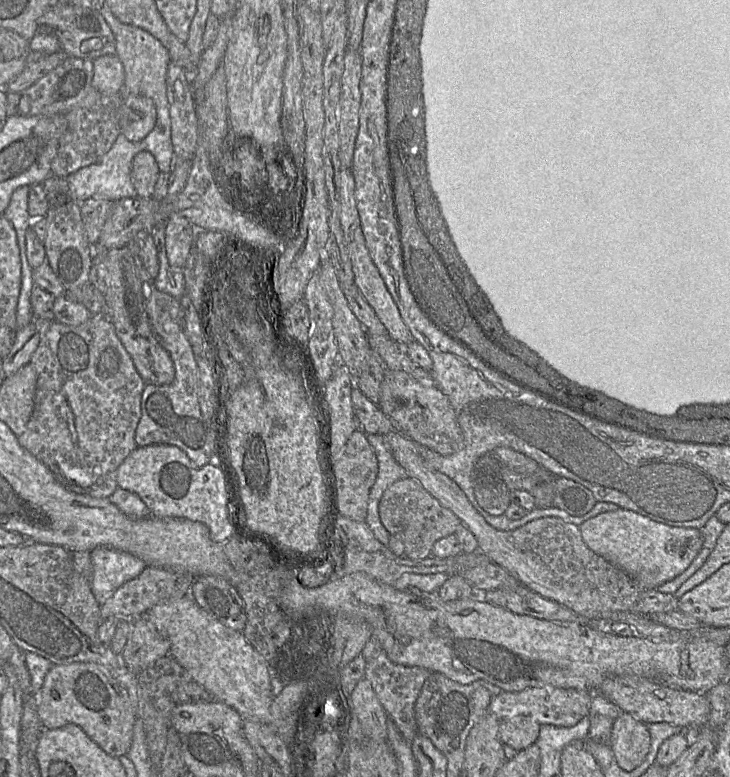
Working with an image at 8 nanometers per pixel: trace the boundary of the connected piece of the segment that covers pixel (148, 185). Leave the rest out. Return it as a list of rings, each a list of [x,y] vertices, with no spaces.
[[[148,151],[139,152],[133,159],[131,181],[139,198],[152,198],[160,170],[154,156]]]

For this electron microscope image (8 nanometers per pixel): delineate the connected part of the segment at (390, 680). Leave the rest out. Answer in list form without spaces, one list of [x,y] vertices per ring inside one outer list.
[[[383,649],[376,657],[369,660],[365,666],[364,677],[370,681],[387,716],[395,723],[404,739],[410,744],[412,744],[417,735],[417,725],[414,716],[415,702],[424,682],[431,673],[433,672],[423,667],[404,666],[393,663],[389,660]]]

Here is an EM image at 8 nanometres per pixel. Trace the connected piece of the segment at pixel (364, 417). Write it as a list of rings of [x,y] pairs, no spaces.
[[[353,383],[351,401],[360,429],[364,433],[387,434],[396,431],[393,422],[377,404],[370,401]]]

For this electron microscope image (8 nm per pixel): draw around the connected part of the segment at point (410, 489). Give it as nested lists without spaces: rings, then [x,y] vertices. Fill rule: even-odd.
[[[406,477],[391,484],[379,502],[379,517],[390,535],[400,537],[404,543],[404,555],[412,560],[422,560],[431,555],[436,541],[454,534],[460,525],[459,518],[443,507],[415,479]]]

